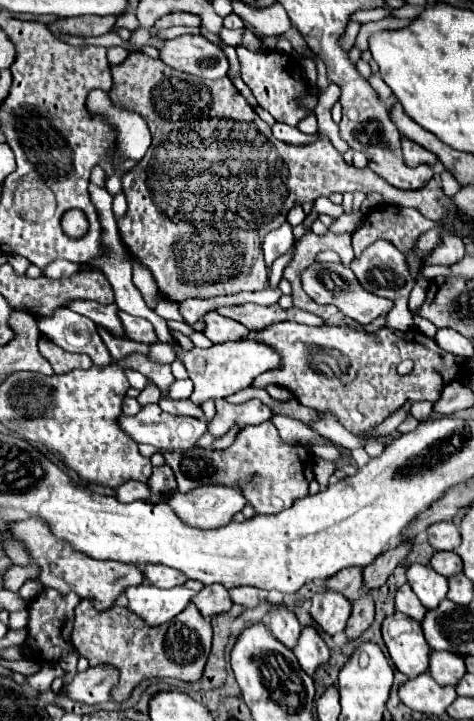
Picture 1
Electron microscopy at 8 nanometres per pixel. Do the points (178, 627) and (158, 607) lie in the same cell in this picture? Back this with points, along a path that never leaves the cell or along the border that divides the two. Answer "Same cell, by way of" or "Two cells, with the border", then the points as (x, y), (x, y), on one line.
Two cells, with the border (124, 605), (130, 611), (133, 611), (133, 614), (139, 616), (147, 626), (155, 627), (176, 618), (177, 614), (183, 612), (192, 601)

